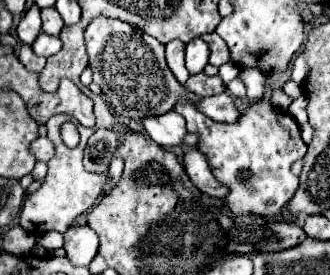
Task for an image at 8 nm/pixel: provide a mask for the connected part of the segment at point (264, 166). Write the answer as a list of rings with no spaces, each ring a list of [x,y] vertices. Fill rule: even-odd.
[[[258,100],[258,102],[252,102],[240,114],[238,122],[234,122],[234,124],[210,124],[210,118],[204,116],[202,112],[198,112],[196,108],[192,108],[190,102],[178,102],[174,110],[186,118],[188,132],[200,132],[198,150],[212,164],[214,176],[230,188],[230,194],[224,198],[224,202],[228,204],[232,214],[258,214],[258,216],[270,214],[272,216],[272,214],[278,214],[282,210],[282,206],[294,196],[294,192],[298,188],[298,176],[294,176],[290,172],[290,166],[294,160],[302,158],[306,154],[306,144],[300,138],[300,128],[298,128],[296,120],[288,112],[274,108],[270,104],[270,100]]]

